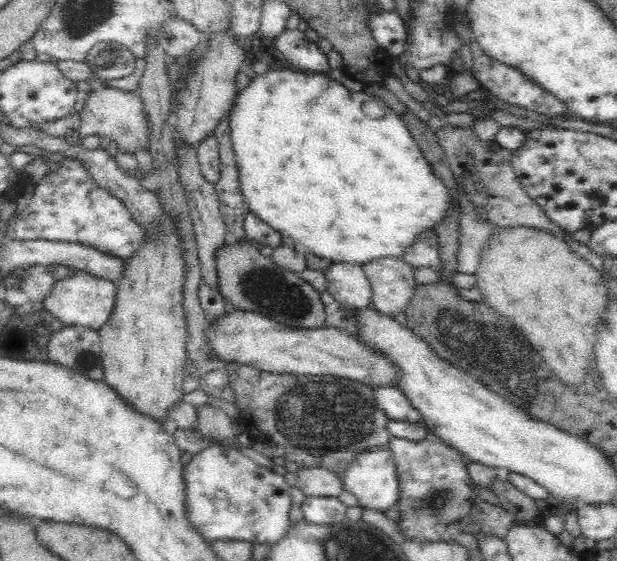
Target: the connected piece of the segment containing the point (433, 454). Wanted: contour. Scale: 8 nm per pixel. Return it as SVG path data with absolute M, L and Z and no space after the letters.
M437 436L435 440L433 437L421 439L421 441L411 441L410 439L401 439L399 437L392 437L388 441L390 450L393 452L393 463L395 464L395 476L397 476L397 489L399 491L399 497L397 497L396 509L399 513L399 520L397 521L397 530L403 534L403 541L415 541L417 542L434 542L434 541L445 541L453 542L456 537L461 533L470 533L468 527L475 523L474 517L472 516L472 509L474 508L474 501L481 500L477 492L477 484L471 480L467 472L467 465L469 460L461 453L458 449L451 447L444 443L444 441Z

